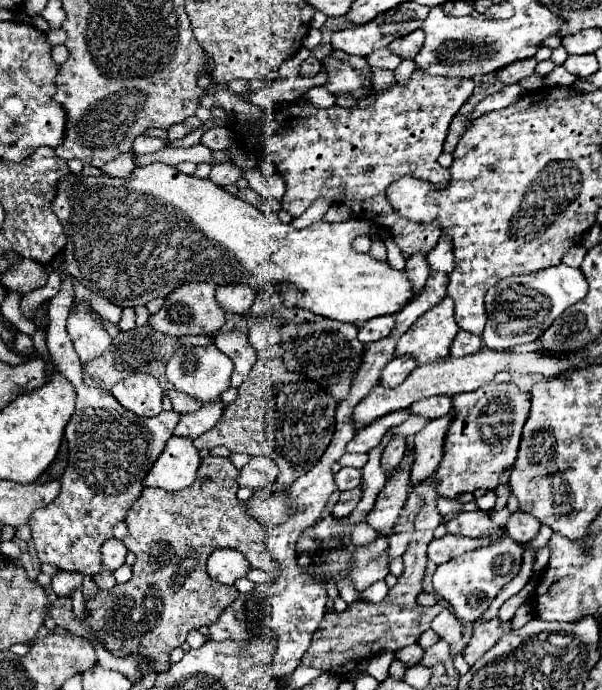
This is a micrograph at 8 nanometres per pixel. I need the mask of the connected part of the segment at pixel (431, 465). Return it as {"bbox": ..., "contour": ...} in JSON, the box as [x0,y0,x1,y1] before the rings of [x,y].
{"bbox":[410,414,452,486],"contour":[[[446,414],[438,420],[428,422],[416,436],[414,436],[414,464],[410,470],[410,484],[416,486],[428,480],[436,466],[440,464],[440,454],[444,452],[444,430],[448,430],[452,414]]]}

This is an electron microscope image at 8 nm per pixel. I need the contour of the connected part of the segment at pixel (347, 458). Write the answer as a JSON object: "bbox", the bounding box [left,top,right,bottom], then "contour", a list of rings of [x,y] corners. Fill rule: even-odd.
{"bbox":[340,454,368,468],"contour":[[[344,454],[340,458],[340,464],[342,466],[354,466],[354,468],[362,468],[366,464],[368,456],[366,454]]]}

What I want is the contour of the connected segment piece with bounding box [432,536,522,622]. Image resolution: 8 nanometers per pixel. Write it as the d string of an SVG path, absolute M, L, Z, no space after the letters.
M502 536L487 547L472 550L468 554L440 564L434 572L432 584L436 594L440 594L446 602L452 604L458 618L474 622L486 612L498 590L520 572L520 564L522 564L522 546L514 542L510 536Z

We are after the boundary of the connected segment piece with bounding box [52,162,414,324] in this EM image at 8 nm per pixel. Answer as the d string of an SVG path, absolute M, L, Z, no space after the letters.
M158 162L134 168L128 178L70 174L60 182L52 210L60 218L64 234L70 240L64 248L64 274L72 274L82 286L122 308L148 304L158 296L168 296L172 290L188 282L248 282L256 292L272 282L280 288L280 294L284 294L284 306L306 308L330 320L356 324L384 314L394 316L414 298L412 280L402 272L404 256L396 246L392 232L382 230L378 234L388 248L390 264L352 248L357 236L373 235L380 229L371 220L353 218L344 224L328 224L320 220L308 228L296 230L290 224L282 224L278 214L264 214L262 210L230 196L208 178L202 180L186 176L174 166Z

